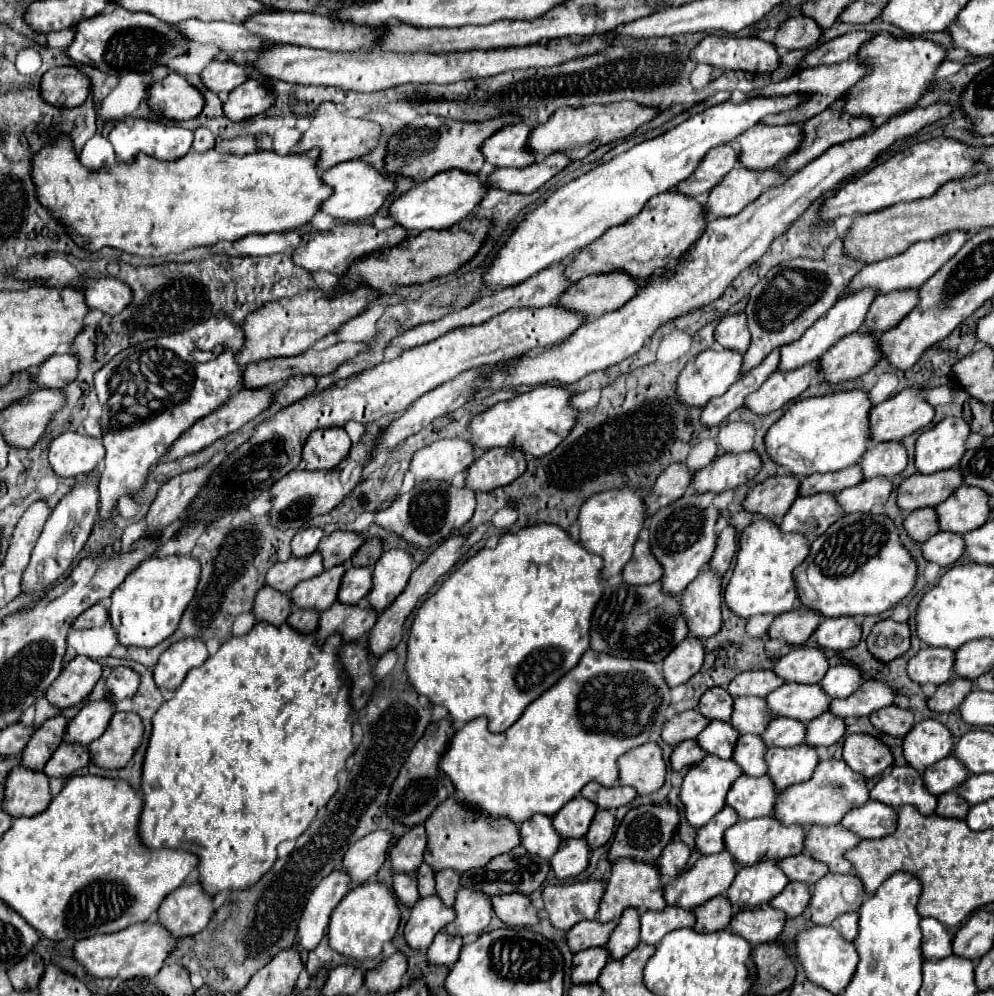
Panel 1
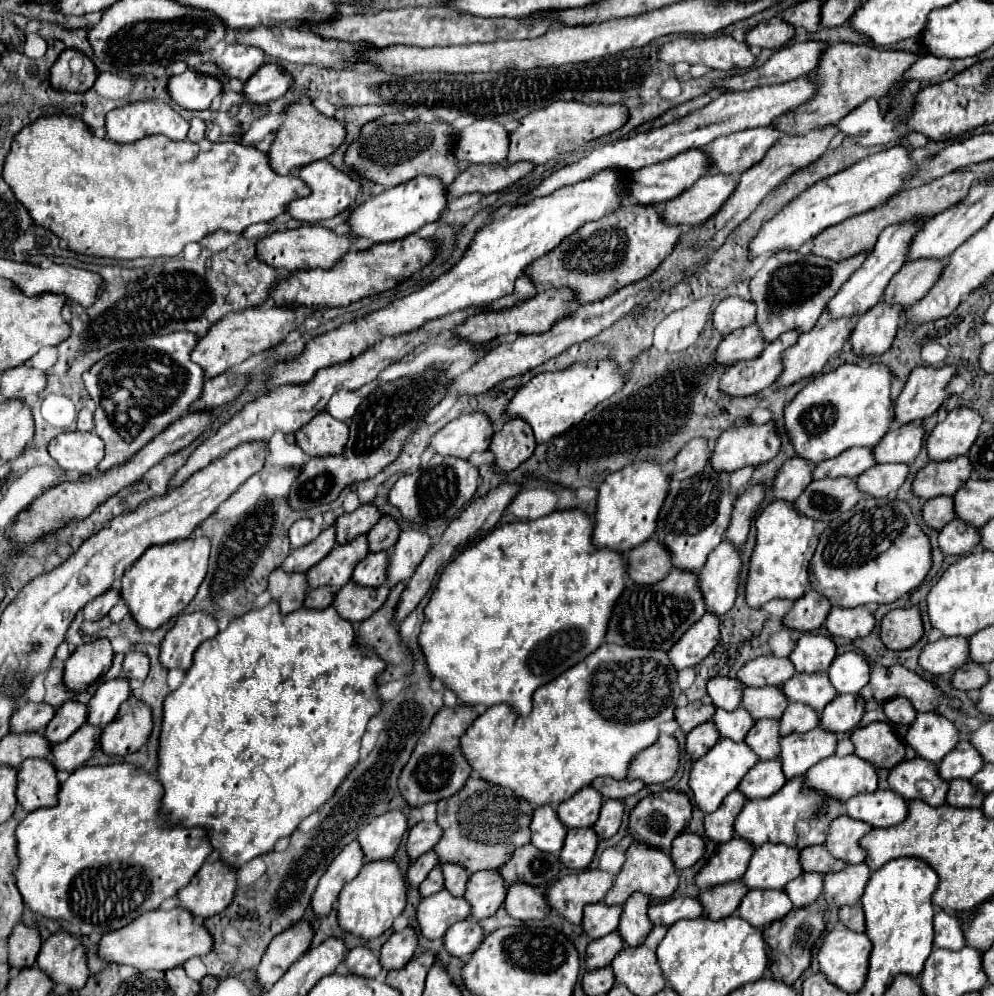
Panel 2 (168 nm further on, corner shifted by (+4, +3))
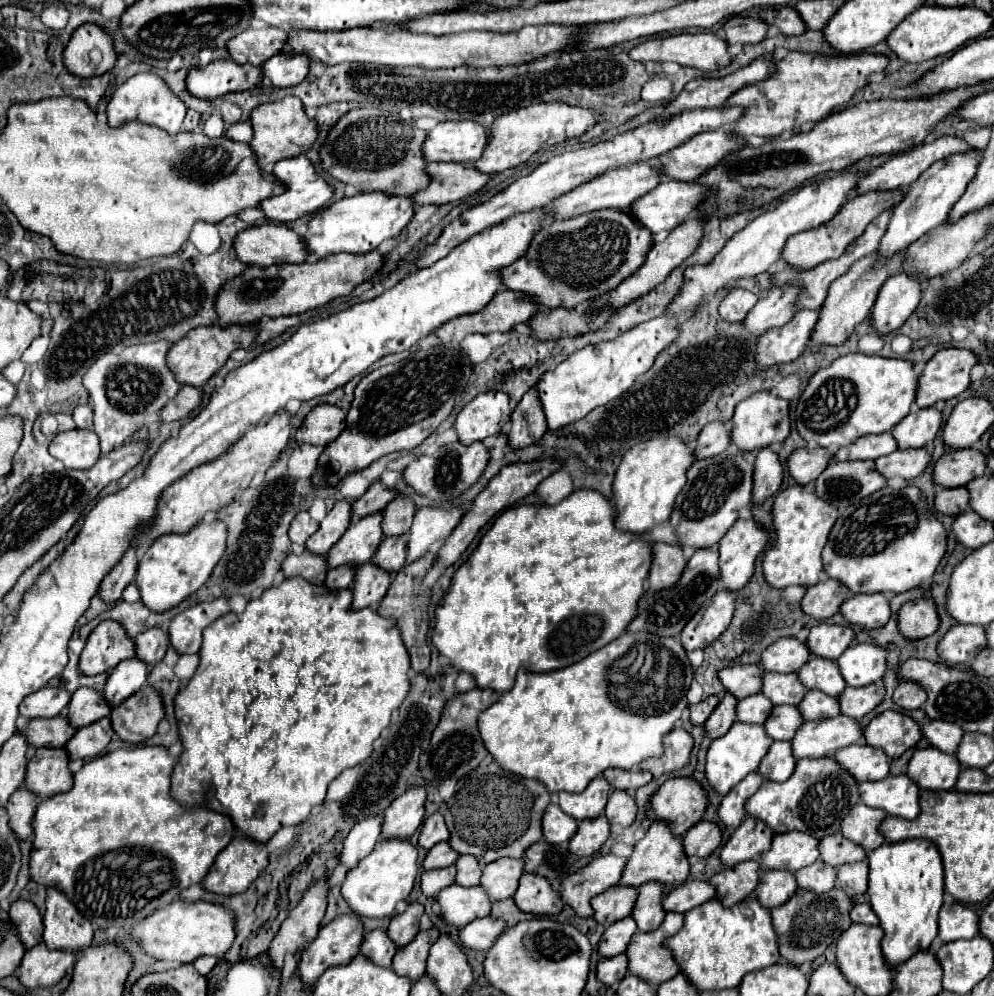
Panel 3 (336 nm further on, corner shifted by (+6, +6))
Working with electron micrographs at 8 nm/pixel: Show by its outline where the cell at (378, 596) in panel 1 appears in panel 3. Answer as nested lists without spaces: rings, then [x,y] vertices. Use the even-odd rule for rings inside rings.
[[[420,508],[414,514],[412,528],[408,532],[408,556],[406,562],[420,560],[424,552],[442,544],[454,526],[458,524],[462,516],[462,508],[452,508],[452,510],[442,510],[442,508]]]

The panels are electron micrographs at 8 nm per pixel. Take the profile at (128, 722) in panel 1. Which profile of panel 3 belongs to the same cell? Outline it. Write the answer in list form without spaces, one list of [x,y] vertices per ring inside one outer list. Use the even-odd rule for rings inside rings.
[[[150,686],[132,694],[120,706],[112,708],[110,714],[114,732],[120,736],[120,740],[130,744],[140,744],[152,738],[162,718],[164,708],[160,694]]]

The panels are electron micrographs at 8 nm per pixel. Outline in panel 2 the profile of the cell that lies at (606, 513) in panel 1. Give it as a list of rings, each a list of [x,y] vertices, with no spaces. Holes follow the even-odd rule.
[[[654,459],[636,461],[606,477],[598,491],[594,543],[598,547],[612,547],[624,553],[648,541],[656,531],[656,519],[670,491],[670,475]]]

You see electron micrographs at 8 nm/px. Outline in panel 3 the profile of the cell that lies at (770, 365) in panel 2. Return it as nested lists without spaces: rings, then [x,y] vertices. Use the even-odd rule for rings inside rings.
[[[800,310],[790,322],[774,332],[766,332],[756,344],[756,370],[766,370],[778,364],[796,360],[810,344],[810,332],[818,320],[818,310]]]

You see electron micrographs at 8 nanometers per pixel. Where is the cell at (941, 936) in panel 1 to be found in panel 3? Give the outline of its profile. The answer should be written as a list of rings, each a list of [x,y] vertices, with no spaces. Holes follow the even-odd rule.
[[[960,902],[942,904],[938,920],[940,940],[954,942],[960,938],[972,938],[978,934],[978,914]]]

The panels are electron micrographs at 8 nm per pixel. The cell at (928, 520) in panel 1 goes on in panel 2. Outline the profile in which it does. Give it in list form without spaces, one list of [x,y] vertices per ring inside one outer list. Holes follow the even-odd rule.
[[[932,497],[932,499],[928,499],[926,505],[922,507],[922,517],[924,517],[924,523],[934,527],[936,531],[944,529],[950,521],[956,519],[954,499],[952,497]]]

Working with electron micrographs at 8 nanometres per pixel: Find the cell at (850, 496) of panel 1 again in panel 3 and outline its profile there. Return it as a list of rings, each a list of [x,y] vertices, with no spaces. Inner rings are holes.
[[[896,450],[888,456],[880,456],[876,460],[876,468],[878,472],[882,472],[882,476],[886,476],[886,480],[890,478],[904,478],[904,480],[912,480],[918,474],[922,474],[922,470],[926,468],[926,464],[930,462],[930,452],[928,450]]]

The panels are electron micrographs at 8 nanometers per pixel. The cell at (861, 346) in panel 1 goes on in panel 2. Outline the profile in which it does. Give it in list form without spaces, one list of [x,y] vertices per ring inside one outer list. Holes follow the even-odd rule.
[[[880,301],[870,311],[860,315],[850,337],[854,351],[862,355],[882,355],[888,351],[898,333],[902,313],[904,307]]]

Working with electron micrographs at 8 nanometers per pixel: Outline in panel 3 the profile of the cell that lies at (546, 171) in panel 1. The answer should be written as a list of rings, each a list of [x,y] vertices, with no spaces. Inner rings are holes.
[[[428,164],[430,184],[422,192],[416,192],[414,202],[422,204],[448,204],[464,200],[466,196],[482,190],[494,176],[478,172],[462,164]]]

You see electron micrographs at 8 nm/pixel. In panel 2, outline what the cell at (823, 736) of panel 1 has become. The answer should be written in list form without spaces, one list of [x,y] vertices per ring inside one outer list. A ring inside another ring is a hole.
[[[838,695],[824,707],[820,715],[822,727],[828,731],[836,731],[838,735],[856,729],[864,715],[864,705],[866,701],[860,695]]]

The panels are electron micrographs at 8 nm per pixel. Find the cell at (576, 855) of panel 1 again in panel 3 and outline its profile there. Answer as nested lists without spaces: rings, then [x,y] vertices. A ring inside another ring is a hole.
[[[604,816],[578,822],[578,830],[568,842],[570,854],[580,856],[580,858],[594,856],[600,850],[600,846],[606,842],[608,832],[610,832],[610,828],[608,828],[608,822]]]

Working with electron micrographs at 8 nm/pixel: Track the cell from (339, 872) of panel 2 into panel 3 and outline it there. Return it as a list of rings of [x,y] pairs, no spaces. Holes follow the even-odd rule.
[[[366,818],[358,822],[344,840],[340,864],[352,870],[366,854],[370,854],[380,840],[380,818]]]

